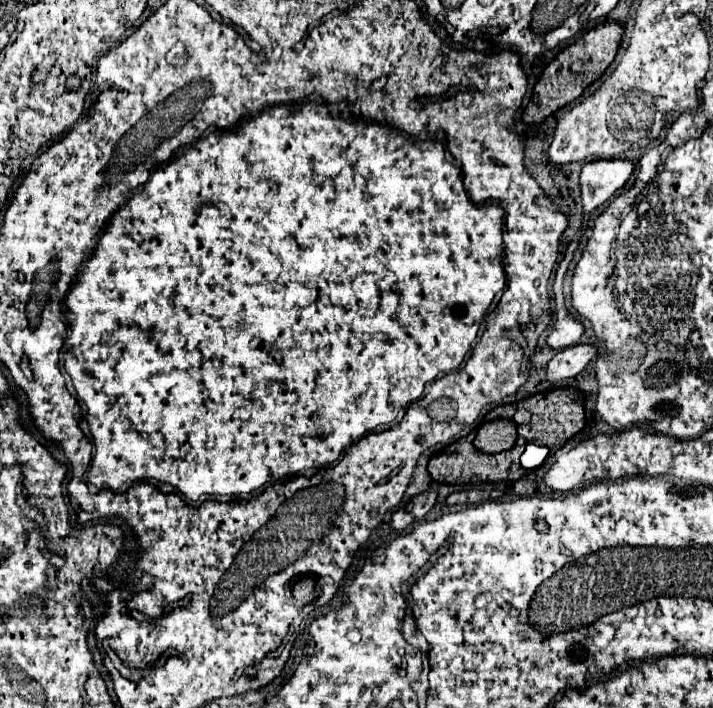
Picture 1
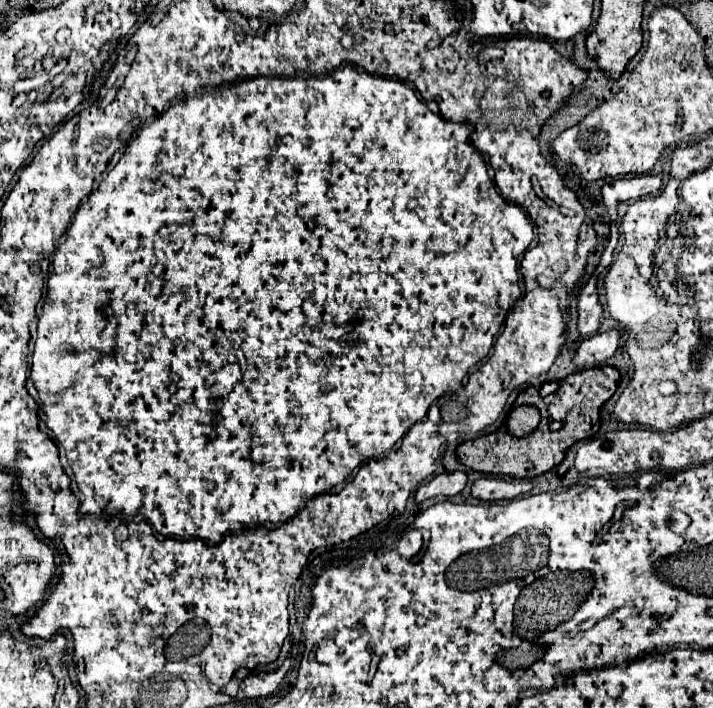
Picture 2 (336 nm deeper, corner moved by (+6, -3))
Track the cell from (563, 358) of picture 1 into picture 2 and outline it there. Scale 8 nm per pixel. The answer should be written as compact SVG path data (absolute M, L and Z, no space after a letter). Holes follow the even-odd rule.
M609 330L609 332L599 332L591 338L585 338L575 356L573 356L573 364L577 368L595 368L601 366L607 358L611 358L619 346L619 332L617 330Z

